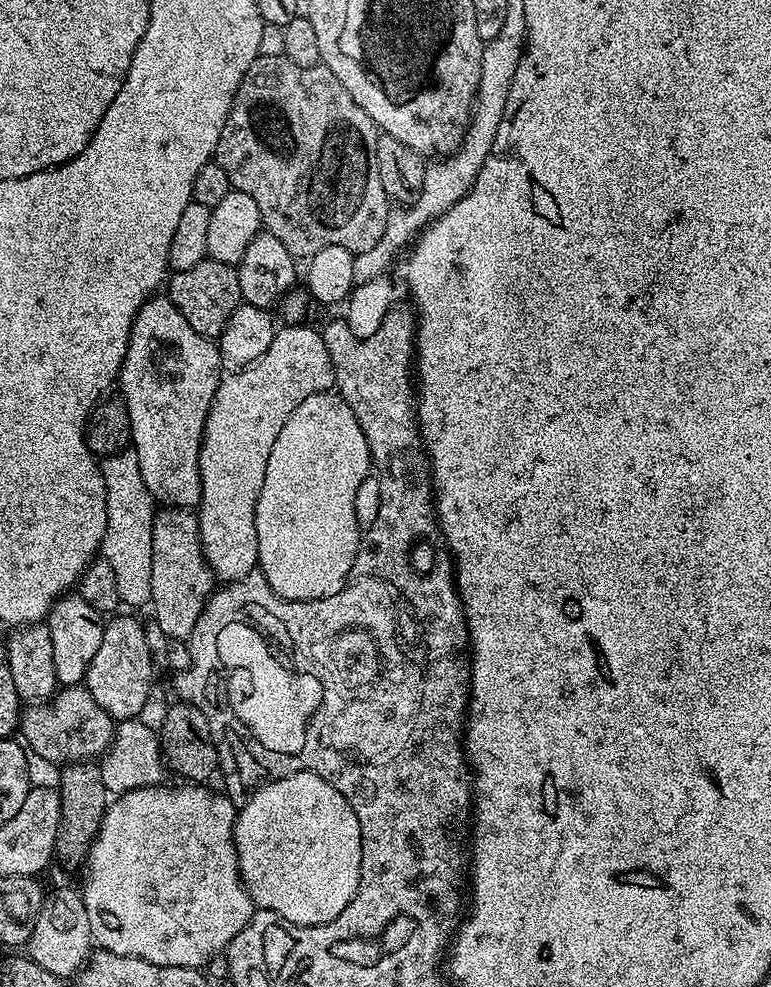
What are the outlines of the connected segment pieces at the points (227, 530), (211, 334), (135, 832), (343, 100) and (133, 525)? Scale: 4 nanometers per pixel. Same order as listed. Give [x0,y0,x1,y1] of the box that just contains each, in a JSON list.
[[198,324,336,582],[166,258,242,338],[82,782,254,970],[214,55,390,258],[100,450,154,608]]

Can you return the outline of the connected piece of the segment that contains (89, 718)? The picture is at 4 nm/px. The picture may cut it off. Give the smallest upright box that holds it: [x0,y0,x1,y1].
[18,686,116,766]

